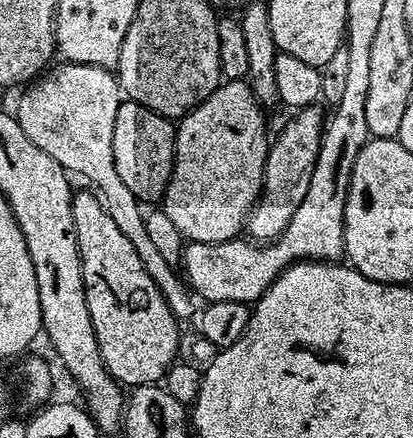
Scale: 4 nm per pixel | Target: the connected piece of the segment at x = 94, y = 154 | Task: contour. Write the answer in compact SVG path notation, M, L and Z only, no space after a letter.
M62 61L59 64L59 67L51 66L23 90L27 91L19 97L16 110L20 129L24 129L30 140L40 145L40 149L44 149L44 153L48 153L48 157L55 159L71 176L79 175L95 183L90 185L96 188L108 217L112 217L120 233L132 242L144 269L168 302L170 312L179 321L192 319L198 311L193 292L175 266L170 265L150 241L141 202L121 180L116 161L112 161L112 128L116 126L116 109L122 102L121 87L118 86L115 72L109 67L83 63Z

